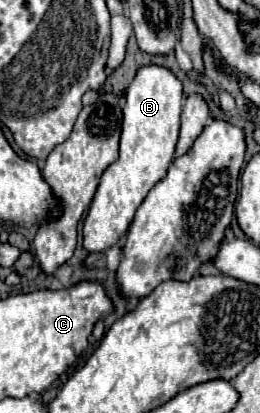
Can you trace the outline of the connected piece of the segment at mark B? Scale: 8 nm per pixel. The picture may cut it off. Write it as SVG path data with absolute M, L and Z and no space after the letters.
M143 65L137 69L125 93L119 159L105 169L91 209L85 217L83 245L89 253L105 251L115 245L129 229L135 211L145 195L167 175L167 169L175 159L181 107L183 85L167 67Z

